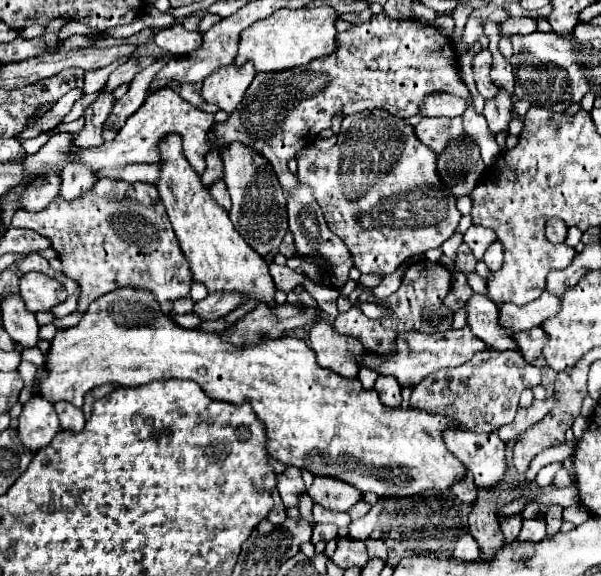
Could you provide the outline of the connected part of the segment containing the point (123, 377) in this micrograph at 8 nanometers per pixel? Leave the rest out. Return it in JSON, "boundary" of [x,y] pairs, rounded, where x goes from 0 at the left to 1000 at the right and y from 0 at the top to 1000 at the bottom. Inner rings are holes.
{"boundary":[[[191,502],[178,512],[171,512],[168,519],[155,523],[145,536],[145,543],[138,547],[138,554],[125,564],[125,568],[115,568],[111,575],[98,575],[88,592],[85,592],[85,602],[75,616],[75,634],[78,641],[78,655],[68,658],[62,665],[62,675],[58,675],[58,686],[68,686],[75,689],[78,696],[85,700],[95,700],[95,696],[111,696],[125,707],[135,707],[138,703],[138,686],[175,668],[175,665],[191,665],[191,668],[205,668],[205,672],[228,672],[228,668],[241,668],[241,665],[251,665],[251,661],[261,661],[261,658],[321,658],[324,665],[334,668],[334,675],[344,682],[344,689],[351,693],[361,693],[361,696],[378,696],[378,700],[391,700],[391,703],[401,703],[401,700],[414,700],[428,724],[438,727],[441,741],[444,741],[444,783],[454,797],[474,804],[474,807],[488,807],[488,811],[498,811],[498,814],[511,814],[514,821],[521,825],[544,825],[544,828],[557,828],[557,832],[567,832],[574,839],[584,839],[591,849],[597,849],[601,856],[607,852],[621,852],[624,859],[631,859],[634,866],[651,866],[651,863],[684,863],[684,859],[697,859],[697,856],[707,856],[707,852],[730,852],[730,856],[740,856],[750,849],[754,839],[760,839],[764,832],[777,828],[777,814],[770,811],[770,804],[740,776],[737,769],[737,748],[744,745],[760,745],[764,734],[757,734],[754,727],[737,727],[734,720],[714,720],[710,714],[697,714],[697,710],[654,710],[654,707],[641,707],[631,689],[627,689],[627,679],[624,675],[604,675],[601,661],[597,658],[577,658],[577,655],[567,655],[564,648],[557,644],[544,644],[537,637],[531,637],[527,623],[524,623],[524,609],[517,609],[514,599],[507,599],[507,592],[501,589],[491,589],[491,585],[464,585],[464,589],[441,589],[438,595],[431,599],[421,599],[421,602],[388,602],[384,595],[374,595],[368,589],[368,578],[334,578],[334,575],[324,575],[324,571],[301,571],[288,561],[288,554],[281,547],[275,547],[265,533],[265,526],[258,523],[258,516],[248,509],[248,505],[228,505],[228,502]],[[637,814],[671,814],[671,839],[661,842],[654,835],[644,835],[641,828],[631,828]]]}

